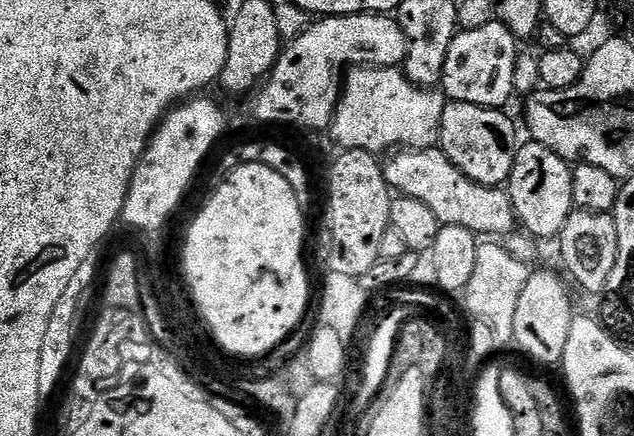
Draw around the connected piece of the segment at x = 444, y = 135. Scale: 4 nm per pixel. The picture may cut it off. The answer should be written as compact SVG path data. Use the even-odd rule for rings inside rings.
M445 103L438 147L464 176L488 187L505 185L520 145L515 124L501 109L474 106L473 103Z

